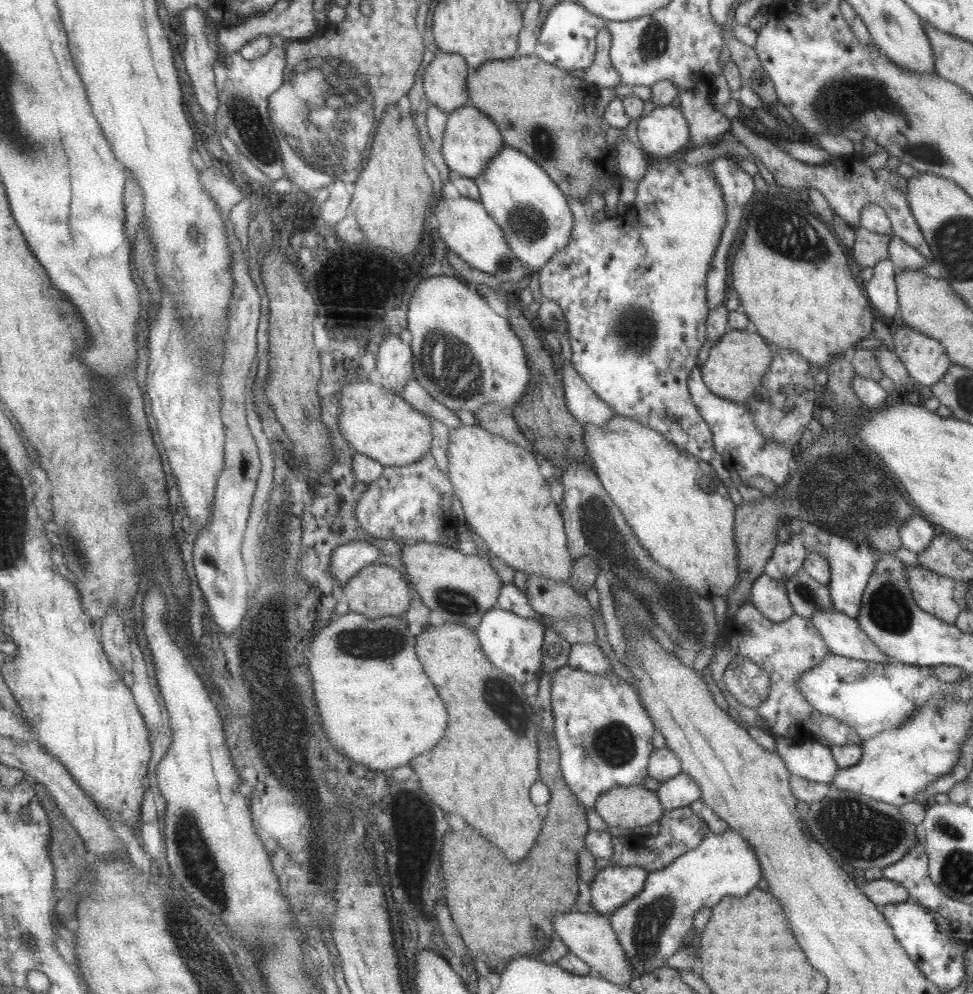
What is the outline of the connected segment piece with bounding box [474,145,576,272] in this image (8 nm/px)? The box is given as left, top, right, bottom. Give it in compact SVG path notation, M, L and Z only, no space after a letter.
M505 145L487 171L474 179L481 191L480 201L504 230L509 247L533 272L540 272L553 256L569 246L576 219L568 195L533 157Z

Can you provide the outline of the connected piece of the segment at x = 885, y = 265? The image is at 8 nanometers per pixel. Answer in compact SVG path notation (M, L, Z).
M879 260L872 268L873 276L869 281L864 282L867 298L871 306L883 316L892 317L899 310L897 305L897 294L894 278L896 272L901 272L889 260Z

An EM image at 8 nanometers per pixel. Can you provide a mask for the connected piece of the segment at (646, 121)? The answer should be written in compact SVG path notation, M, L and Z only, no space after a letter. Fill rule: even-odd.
M663 105L647 108L637 120L635 134L649 158L673 159L686 149L689 129L679 109Z

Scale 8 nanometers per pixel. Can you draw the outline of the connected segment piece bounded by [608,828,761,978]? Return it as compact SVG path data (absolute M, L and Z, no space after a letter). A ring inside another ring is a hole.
M730 828L717 834L708 830L696 848L677 856L659 870L648 871L639 894L608 915L620 947L623 948L624 956L627 956L628 964L632 965L632 976L637 978L664 966L666 960L682 947L684 936L692 930L691 922L696 911L715 906L727 895L736 897L746 895L760 878L760 868L756 856L753 855L753 849Z

